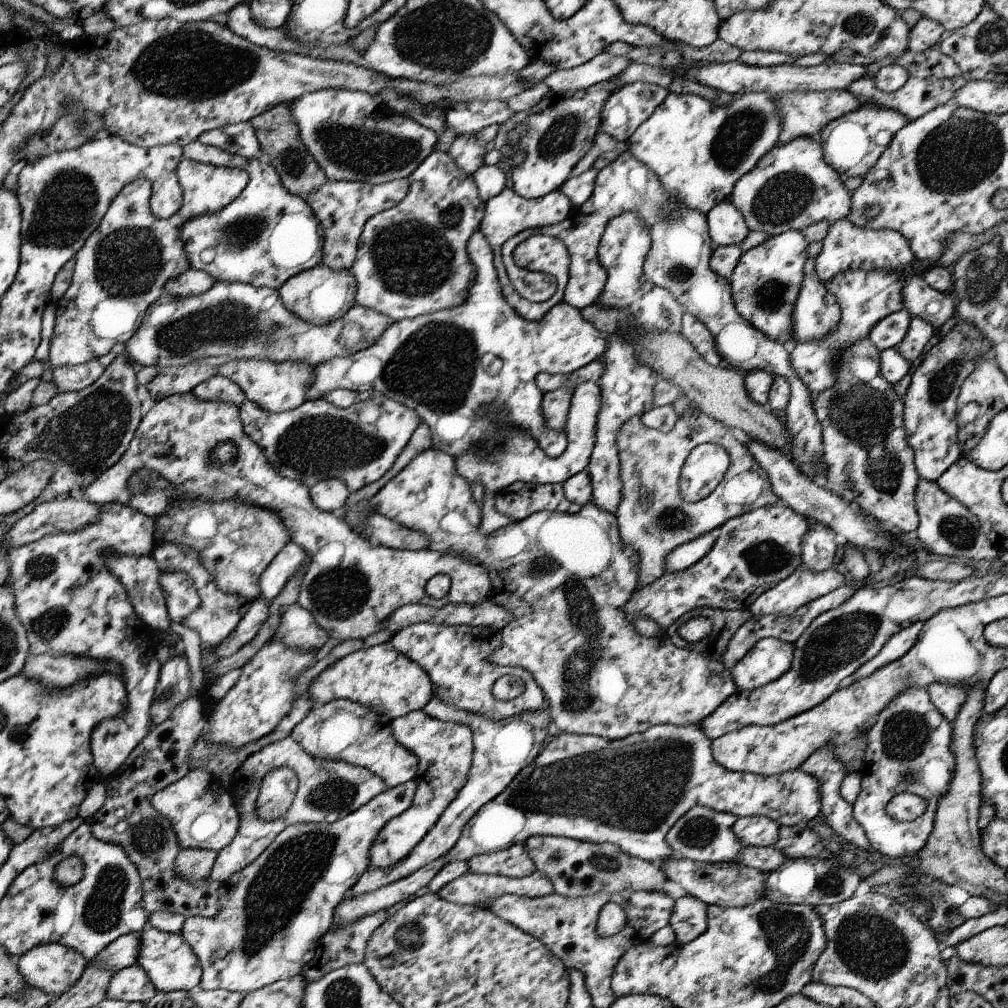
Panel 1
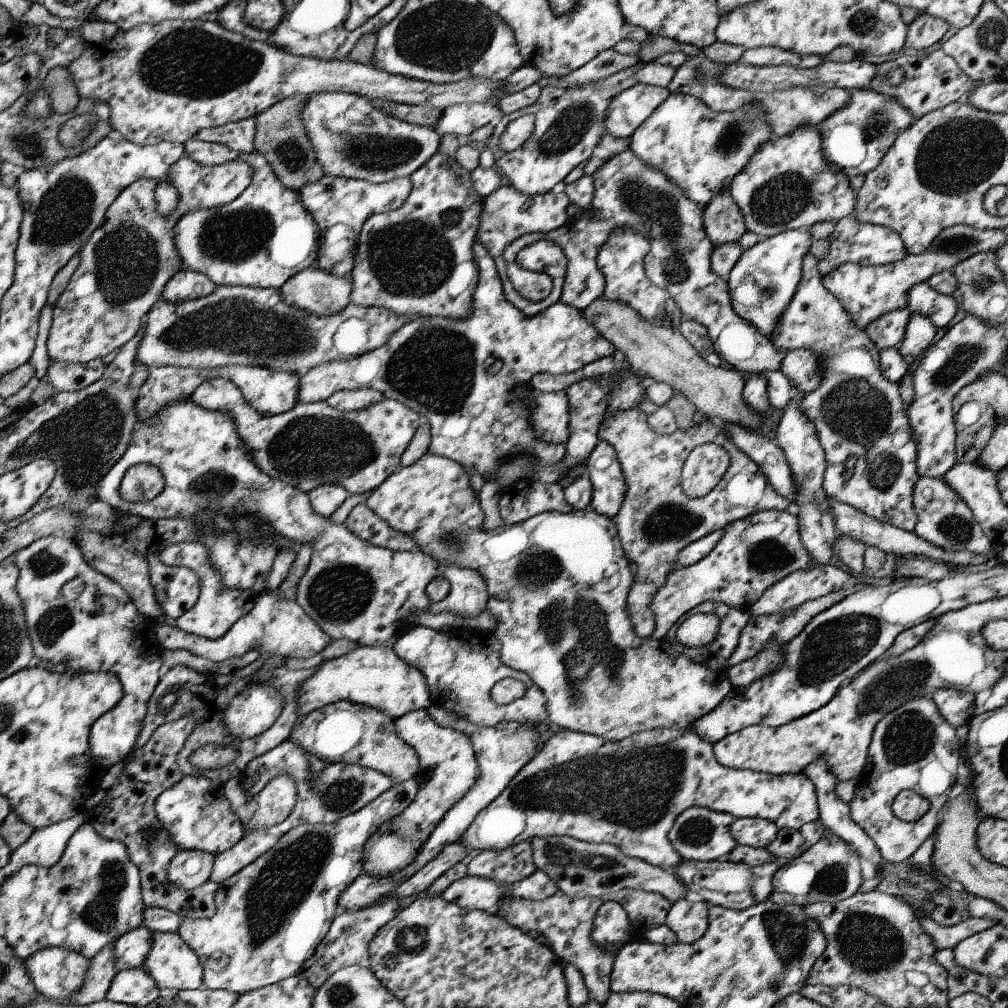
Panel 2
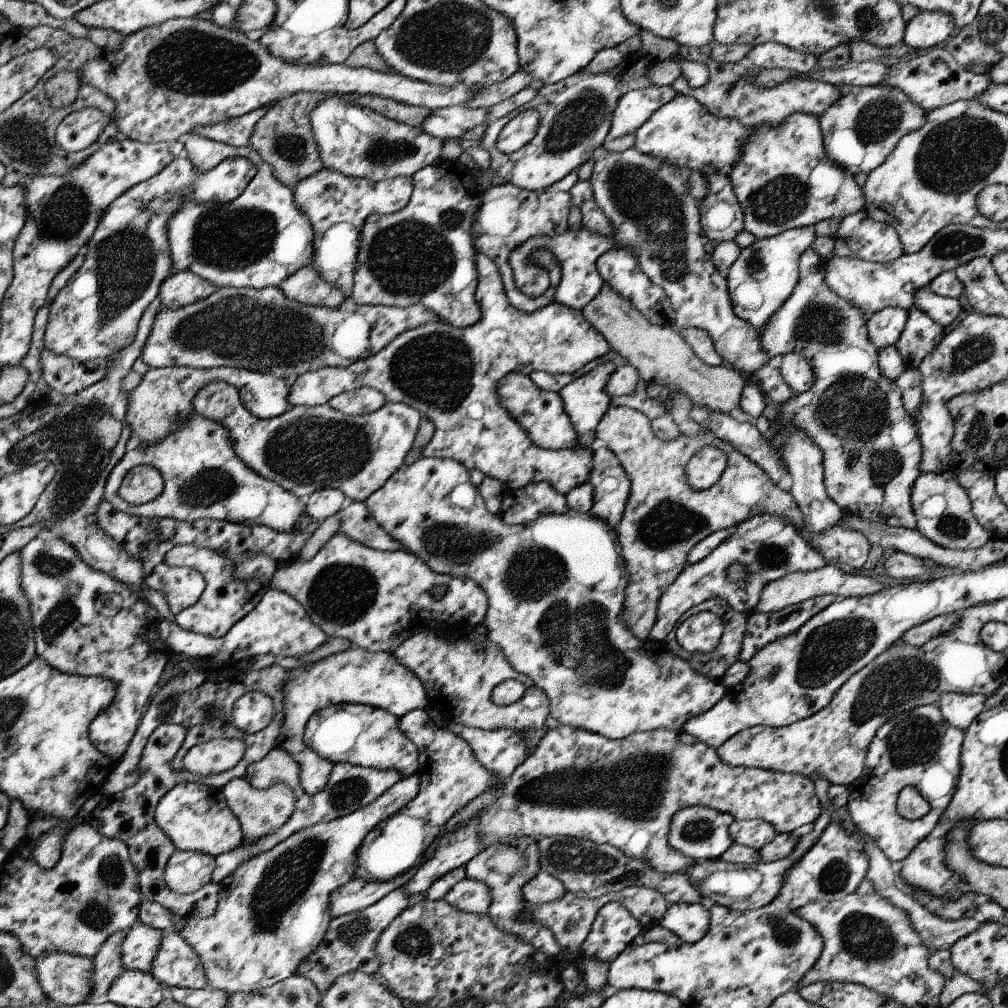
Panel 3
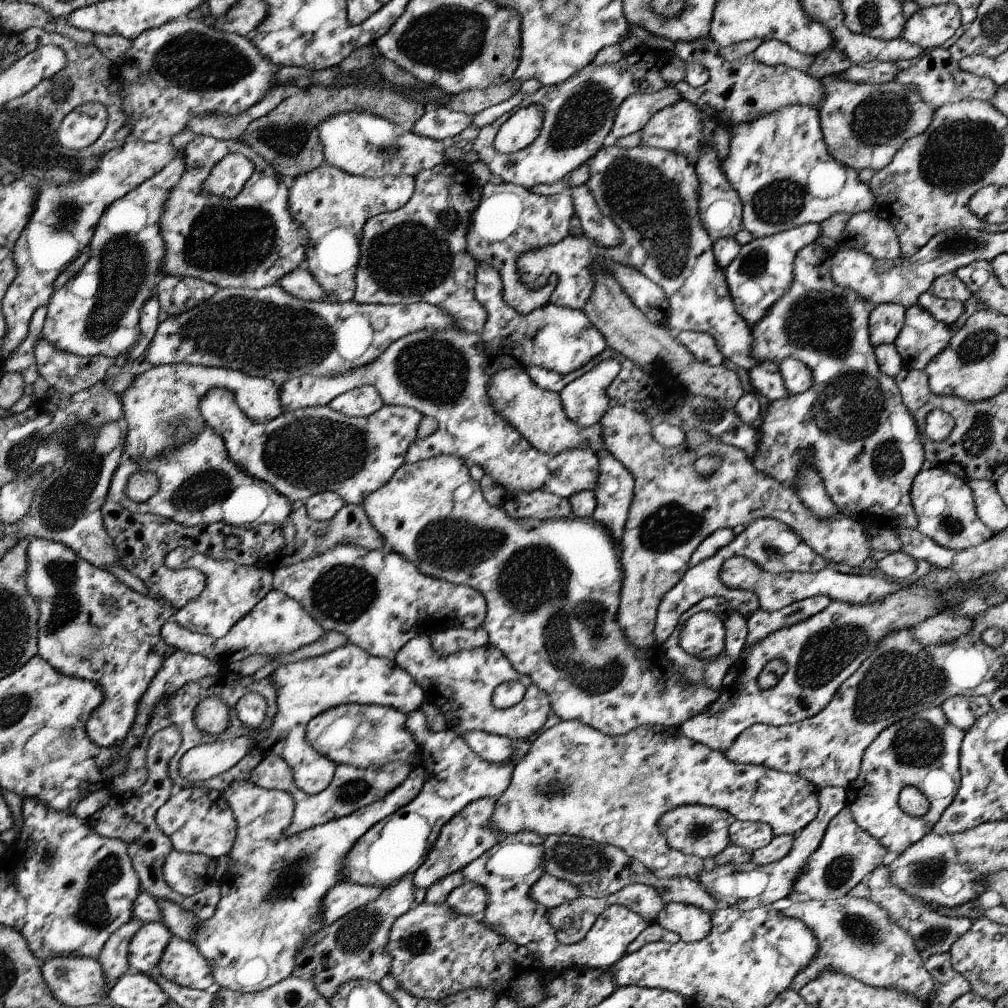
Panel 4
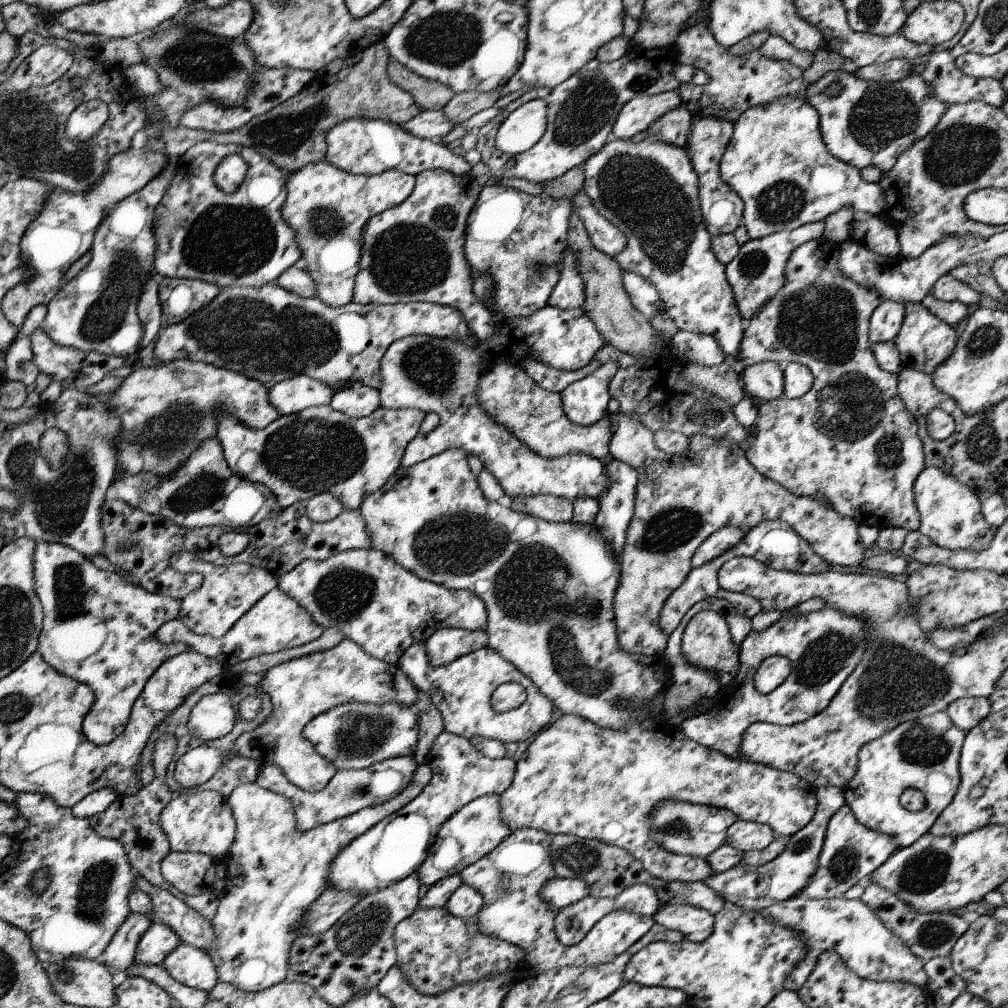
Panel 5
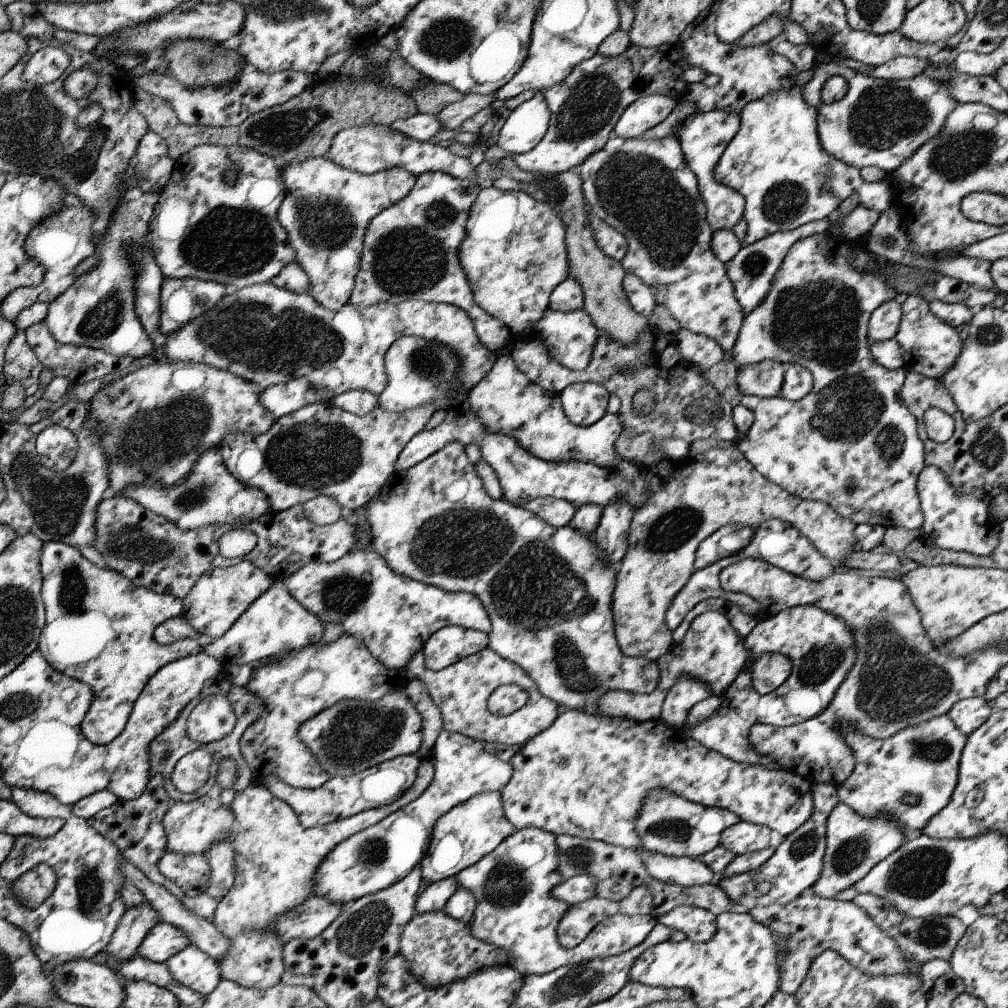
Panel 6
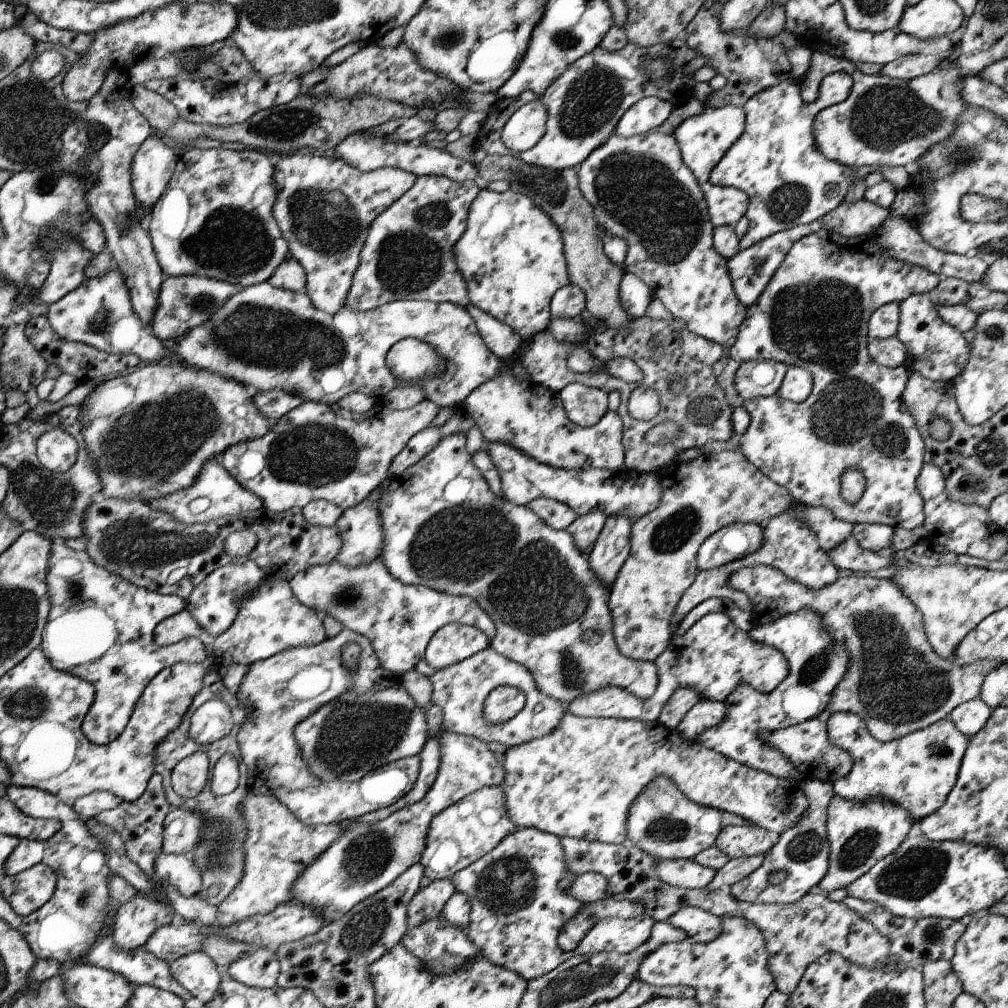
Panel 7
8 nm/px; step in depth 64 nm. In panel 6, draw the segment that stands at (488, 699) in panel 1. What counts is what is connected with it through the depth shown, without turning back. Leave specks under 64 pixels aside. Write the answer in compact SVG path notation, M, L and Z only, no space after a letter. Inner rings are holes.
M489 646L439 671L427 668L424 653L420 650L412 657L405 672L425 684L431 699L442 713L444 730L478 739L485 744L516 746L527 743L536 734L550 728L559 717L559 704L542 695L532 677L521 666L502 658ZM502 685L518 685L527 692L527 703L512 716L496 716L488 710L489 696Z

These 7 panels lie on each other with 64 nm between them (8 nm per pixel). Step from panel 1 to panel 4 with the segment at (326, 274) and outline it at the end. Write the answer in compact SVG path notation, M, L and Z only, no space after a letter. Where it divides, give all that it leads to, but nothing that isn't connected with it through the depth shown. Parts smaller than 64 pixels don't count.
M298 266L291 270L286 276L277 282L288 294L294 295L296 298L304 301L321 301L326 299L326 290L319 285L319 281L315 278L306 266Z

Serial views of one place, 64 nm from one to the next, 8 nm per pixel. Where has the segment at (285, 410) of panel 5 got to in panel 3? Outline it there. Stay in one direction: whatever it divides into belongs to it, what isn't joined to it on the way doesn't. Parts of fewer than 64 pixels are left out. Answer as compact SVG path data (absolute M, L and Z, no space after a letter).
M477 252L476 266L478 282L475 297L481 317L475 325L459 329L442 320L426 323L399 334L374 357L367 353L350 366L308 371L290 382L290 394L287 396L289 406L323 405L340 393L372 386L385 396L386 402L413 406L423 417L432 420L435 431L431 441L420 451L422 457L449 458L464 463L469 471L481 470L486 477L495 478L510 489L523 489L546 481L554 491L566 496L572 489L589 481L593 469L592 449L580 447L553 451L534 445L525 430L500 404L496 383L509 372L528 376L532 371L572 374L604 356L611 350L610 345L594 326L588 324L583 311L552 301L534 312L520 312L508 302L500 271L492 259Z

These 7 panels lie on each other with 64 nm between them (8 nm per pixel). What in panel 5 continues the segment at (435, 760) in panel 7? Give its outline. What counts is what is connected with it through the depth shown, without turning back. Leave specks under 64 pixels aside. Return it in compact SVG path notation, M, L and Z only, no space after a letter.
M422 763L417 766L412 782L388 802L359 810L350 817L336 819L307 831L298 830L293 802L288 796L268 790L256 781L234 789L227 800L235 818L235 839L226 860L227 886L218 900L218 912L211 920L217 938L208 949L204 949L217 966L219 983L232 983L243 991L258 992L284 981L290 969L291 946L298 938L295 926L310 903L328 888L326 877L334 857L351 840L413 801L430 782L431 776L430 765Z

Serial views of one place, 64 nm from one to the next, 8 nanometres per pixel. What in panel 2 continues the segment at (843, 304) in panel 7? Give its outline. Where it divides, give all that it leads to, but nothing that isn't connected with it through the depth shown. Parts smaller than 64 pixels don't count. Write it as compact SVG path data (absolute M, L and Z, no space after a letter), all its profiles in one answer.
M806 253L799 286L768 338L781 351L810 349L819 357L820 384L816 390L801 398L799 407L805 417L813 422L825 452L827 465L823 487L827 498L853 506L866 516L890 523L893 527L913 531L917 523L913 492L920 477L916 464L918 450L906 404L898 391L899 384L884 378L879 363L880 349L870 340L864 329L853 323L852 315L843 307L838 297L823 285L823 277L818 270L818 260L812 253Z

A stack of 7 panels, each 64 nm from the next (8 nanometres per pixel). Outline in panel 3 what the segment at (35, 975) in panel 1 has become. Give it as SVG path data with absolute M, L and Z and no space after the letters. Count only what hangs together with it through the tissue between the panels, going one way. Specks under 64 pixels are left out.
M56 953L36 962L41 986L53 1004L74 1006L91 998L96 974L93 958Z

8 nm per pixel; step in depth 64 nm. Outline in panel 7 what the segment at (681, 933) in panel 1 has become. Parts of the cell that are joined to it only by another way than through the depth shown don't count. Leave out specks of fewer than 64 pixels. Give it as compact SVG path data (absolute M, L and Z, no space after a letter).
M684 907L667 920L672 926L684 930L697 944L713 941L722 932L722 917L711 915L700 907Z

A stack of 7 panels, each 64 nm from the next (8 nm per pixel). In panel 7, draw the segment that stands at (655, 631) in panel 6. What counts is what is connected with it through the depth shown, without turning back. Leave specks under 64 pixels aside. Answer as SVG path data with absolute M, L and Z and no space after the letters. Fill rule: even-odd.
M738 449L718 454L703 452L702 456L684 464L676 458L674 464L654 474L662 486L660 504L631 525L630 554L613 582L607 600L618 650L629 659L643 661L655 661L667 648L672 636L671 618L682 595L698 574L697 554L703 542L720 528L735 522L765 526L771 518L796 505L796 501L790 499L788 489L762 474ZM806 506L796 518L817 534L819 545L826 553L844 542L853 529L852 523L837 519L824 507Z

